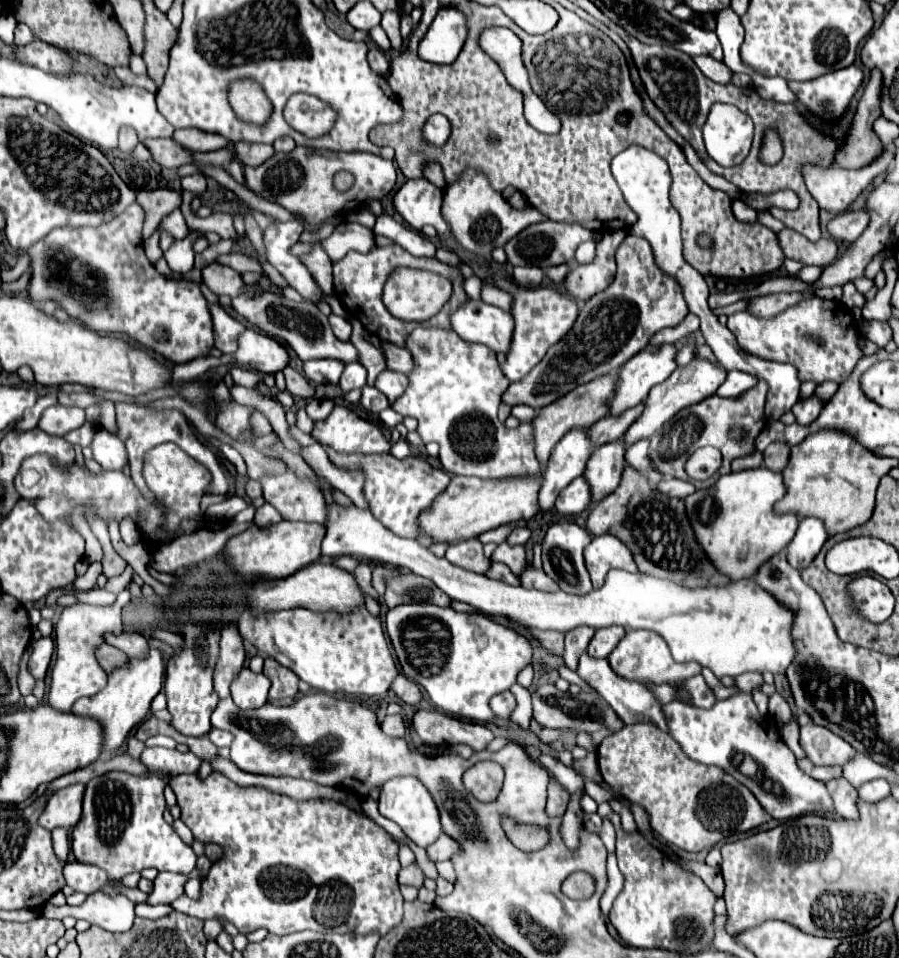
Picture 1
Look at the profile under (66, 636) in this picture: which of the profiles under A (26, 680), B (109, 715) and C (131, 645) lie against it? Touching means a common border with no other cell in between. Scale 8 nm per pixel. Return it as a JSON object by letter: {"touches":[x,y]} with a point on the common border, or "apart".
{"A":"apart","B":{"touches":[92,695]},"C":{"touches":[110,632]}}

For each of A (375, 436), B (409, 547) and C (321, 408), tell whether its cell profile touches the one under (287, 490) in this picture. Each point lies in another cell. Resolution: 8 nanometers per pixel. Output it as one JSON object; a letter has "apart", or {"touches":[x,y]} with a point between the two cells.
{"A":"apart","B":{"touches":[327,516]},"C":"apart"}

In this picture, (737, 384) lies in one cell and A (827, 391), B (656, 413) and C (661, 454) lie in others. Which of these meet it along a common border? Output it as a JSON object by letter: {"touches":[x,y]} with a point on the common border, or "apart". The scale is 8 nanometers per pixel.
{"A":"apart","B":{"touches":[723,382]},"C":{"touches":[739,394]}}

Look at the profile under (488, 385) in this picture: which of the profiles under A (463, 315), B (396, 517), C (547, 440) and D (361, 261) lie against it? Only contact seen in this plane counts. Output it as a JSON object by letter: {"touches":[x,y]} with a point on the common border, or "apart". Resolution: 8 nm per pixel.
{"A":{"touches":[472,341]},"B":{"touches":[445,470]},"C":{"touches":[534,445]},"D":{"touches":[423,326]}}

